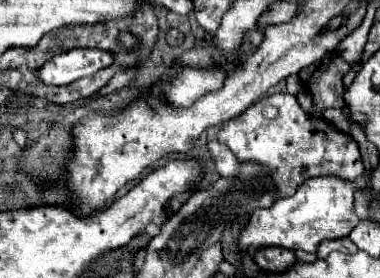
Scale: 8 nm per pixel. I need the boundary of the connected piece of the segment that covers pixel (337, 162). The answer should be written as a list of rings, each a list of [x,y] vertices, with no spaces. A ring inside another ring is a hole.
[[[290,93],[268,95],[250,105],[240,117],[226,121],[218,131],[218,141],[226,143],[240,161],[252,161],[272,169],[278,197],[294,195],[310,177],[338,175],[342,179],[356,181],[364,173],[358,143],[350,135],[334,129],[326,119],[306,113]]]

